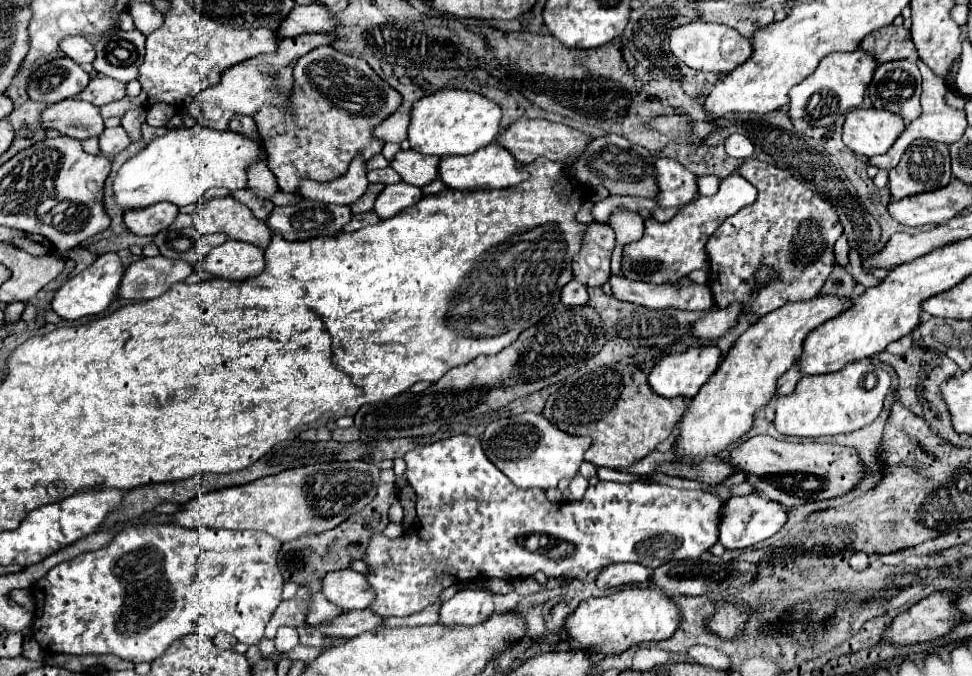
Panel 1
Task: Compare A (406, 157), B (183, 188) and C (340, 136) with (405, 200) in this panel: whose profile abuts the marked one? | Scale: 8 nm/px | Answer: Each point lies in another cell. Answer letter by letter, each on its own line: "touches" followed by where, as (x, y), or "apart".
A: touches (411, 184)
B: apart
C: apart

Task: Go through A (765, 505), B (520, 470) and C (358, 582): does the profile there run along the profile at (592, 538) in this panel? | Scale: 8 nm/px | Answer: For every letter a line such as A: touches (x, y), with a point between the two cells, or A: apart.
A: touches (720, 521)
B: touches (503, 473)
C: touches (372, 591)

